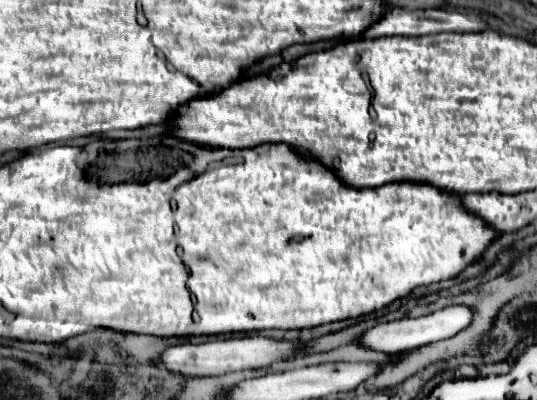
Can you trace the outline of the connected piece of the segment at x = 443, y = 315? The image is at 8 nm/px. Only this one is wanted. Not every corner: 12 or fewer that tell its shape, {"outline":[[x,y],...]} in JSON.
{"outline":[[466,306],[376,324],[366,350],[400,354],[452,338],[472,322]]}

